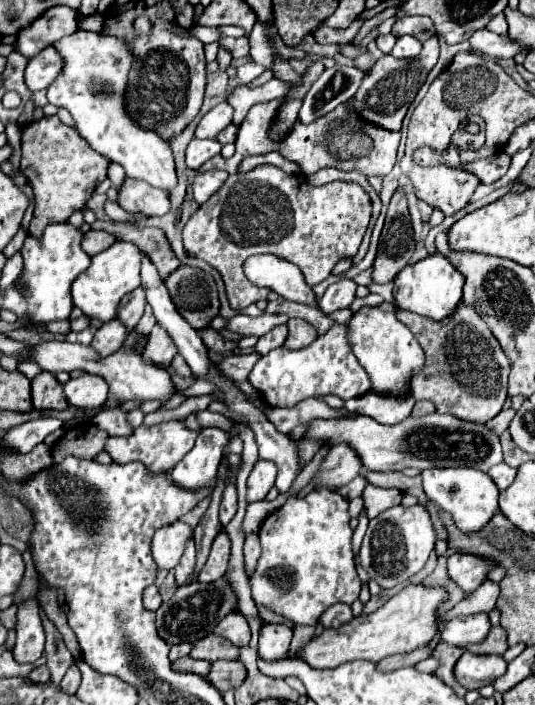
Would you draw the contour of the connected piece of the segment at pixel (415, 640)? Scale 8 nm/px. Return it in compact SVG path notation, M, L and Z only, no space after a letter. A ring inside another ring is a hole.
M408 585L406 589L402 589L398 595L394 595L392 599L388 599L380 609L376 609L370 615L360 615L354 617L352 621L348 621L346 625L338 627L338 629L324 629L318 637L310 639L306 645L302 645L296 651L296 657L300 657L302 661L306 661L310 667L314 669L334 669L342 663L348 661L370 661L370 663L378 663L384 657L396 655L396 653L410 653L416 647L422 647L426 643L432 641L434 633L436 633L436 609L438 605L446 599L446 591L440 587L424 587L424 585Z

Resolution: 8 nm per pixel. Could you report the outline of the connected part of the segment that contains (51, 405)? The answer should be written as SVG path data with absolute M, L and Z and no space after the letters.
M42 371L32 379L32 407L34 409L66 409L66 397L62 385L56 381L52 373Z

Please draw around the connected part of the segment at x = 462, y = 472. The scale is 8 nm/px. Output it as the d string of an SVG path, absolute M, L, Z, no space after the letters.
M460 467L460 469L428 469L422 471L422 485L424 493L430 501L434 501L442 511L450 513L458 531L462 533L474 533L480 531L498 511L498 487L494 481L472 467Z

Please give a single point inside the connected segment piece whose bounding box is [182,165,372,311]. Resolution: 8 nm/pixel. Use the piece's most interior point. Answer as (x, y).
(265, 211)

